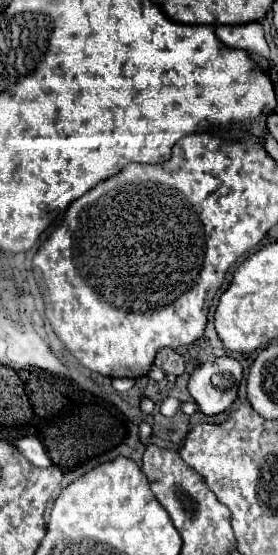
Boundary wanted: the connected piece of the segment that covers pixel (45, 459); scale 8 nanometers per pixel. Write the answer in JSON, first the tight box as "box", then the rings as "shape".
{"box":[17,436,51,468],"shape":[[[25,436],[25,438],[21,438],[21,440],[17,442],[17,448],[19,448],[19,452],[21,452],[29,462],[33,462],[35,466],[39,466],[39,468],[51,466],[51,458],[49,458],[45,446],[41,444],[41,440],[39,440],[37,436]]]}

